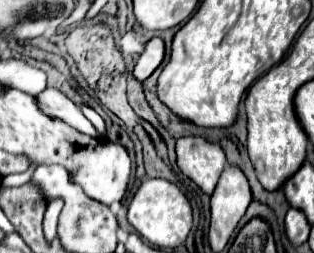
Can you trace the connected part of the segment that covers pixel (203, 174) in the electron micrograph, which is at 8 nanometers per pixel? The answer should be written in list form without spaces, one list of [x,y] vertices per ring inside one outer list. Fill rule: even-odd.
[[[179,138],[177,140],[177,166],[191,178],[205,196],[211,196],[227,160],[217,144],[203,138]]]

